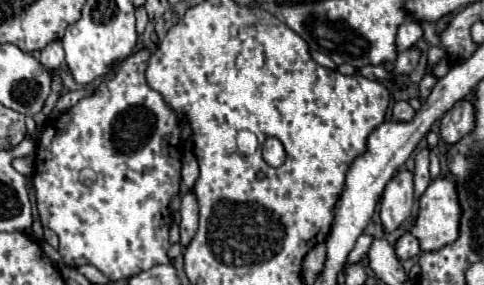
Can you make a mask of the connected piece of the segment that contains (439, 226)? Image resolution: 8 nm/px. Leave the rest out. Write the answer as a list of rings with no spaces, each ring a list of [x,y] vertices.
[[[433,179],[425,193],[419,197],[419,211],[409,229],[411,235],[419,239],[421,251],[439,251],[457,239],[457,213],[461,213],[461,209],[457,209],[457,193],[453,189],[453,179]]]

